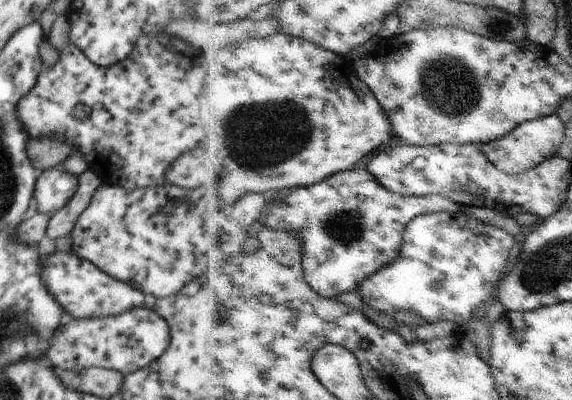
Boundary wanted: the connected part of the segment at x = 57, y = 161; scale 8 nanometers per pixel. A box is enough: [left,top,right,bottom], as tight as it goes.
[26,138,74,174]

